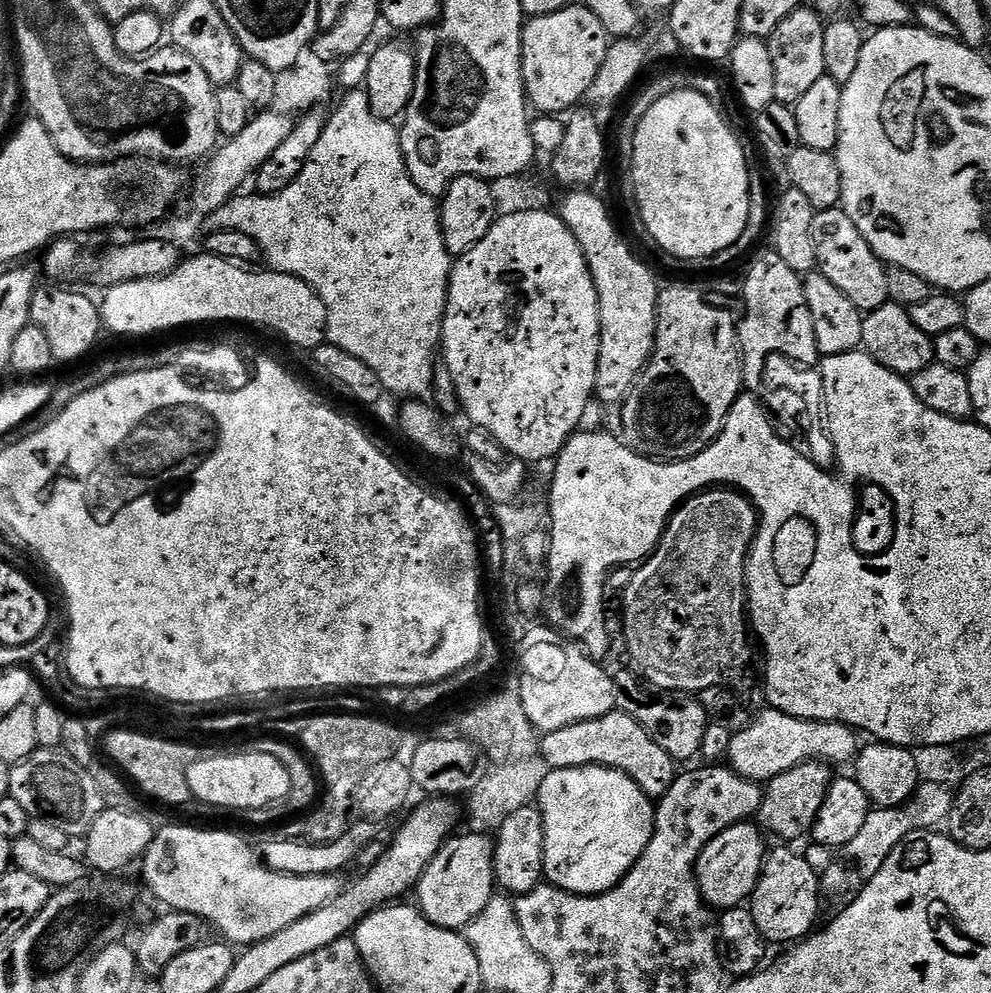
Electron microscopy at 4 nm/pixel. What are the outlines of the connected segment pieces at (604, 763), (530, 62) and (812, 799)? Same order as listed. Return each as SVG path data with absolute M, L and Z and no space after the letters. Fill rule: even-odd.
M619 710L606 714L602 718L583 720L566 726L562 730L547 733L539 741L538 756L539 759L542 758L548 763L549 769L584 768L587 764L599 764L602 768L617 768L619 772L627 772L630 778L634 778L634 782L638 782L642 791L653 798L664 796L678 775L677 761L673 760L670 754L666 754L666 750L662 750L662 746L658 746L658 742L650 738L650 734L646 734L646 730L639 722Z
M572 2L556 13L531 17L522 34L522 74L529 105L540 114L564 114L575 109L585 99L609 45L608 31L583 3Z
M808 760L805 764L794 766L794 770L786 770L773 780L767 781L763 789L764 797L760 803L758 824L765 833L773 832L781 836L781 841L792 842L799 836L807 837L818 818L818 810L822 810L822 802L830 790L834 779L833 769L827 763L818 760Z

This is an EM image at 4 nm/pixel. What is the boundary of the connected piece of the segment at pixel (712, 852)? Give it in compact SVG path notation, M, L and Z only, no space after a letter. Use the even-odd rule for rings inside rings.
M745 822L730 826L705 846L696 863L696 881L709 908L739 908L751 897L764 869L764 839L765 833L755 823Z

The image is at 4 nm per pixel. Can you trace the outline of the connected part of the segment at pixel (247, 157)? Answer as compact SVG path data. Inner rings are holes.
M273 110L257 111L242 134L225 139L215 149L214 155L207 161L209 164L204 173L197 178L196 185L192 188L192 204L200 211L199 215L206 217L211 212L216 212L218 206L226 206L226 202L230 202L243 189L240 187L255 177L270 154L274 154L274 150L278 150L278 146L286 142L293 125L291 116L283 116Z

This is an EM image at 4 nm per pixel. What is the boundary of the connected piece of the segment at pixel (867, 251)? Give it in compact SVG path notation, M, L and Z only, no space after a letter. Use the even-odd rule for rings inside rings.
M843 207L819 209L812 233L817 269L823 276L830 278L830 282L834 282L834 286L838 286L838 290L850 298L850 302L854 302L861 314L873 312L878 310L878 306L889 303L890 289L886 283L888 268L878 258L878 254L874 254L870 242L862 238L862 230L854 226L854 218L850 218Z

